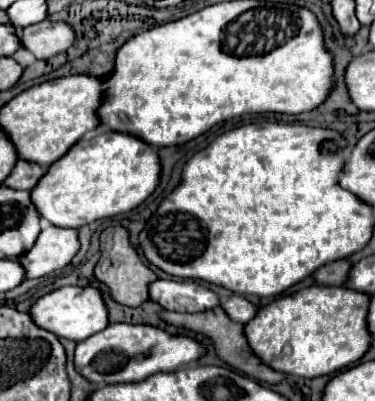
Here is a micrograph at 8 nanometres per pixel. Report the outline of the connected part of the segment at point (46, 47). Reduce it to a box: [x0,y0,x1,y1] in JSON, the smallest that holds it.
[17,19,75,59]

